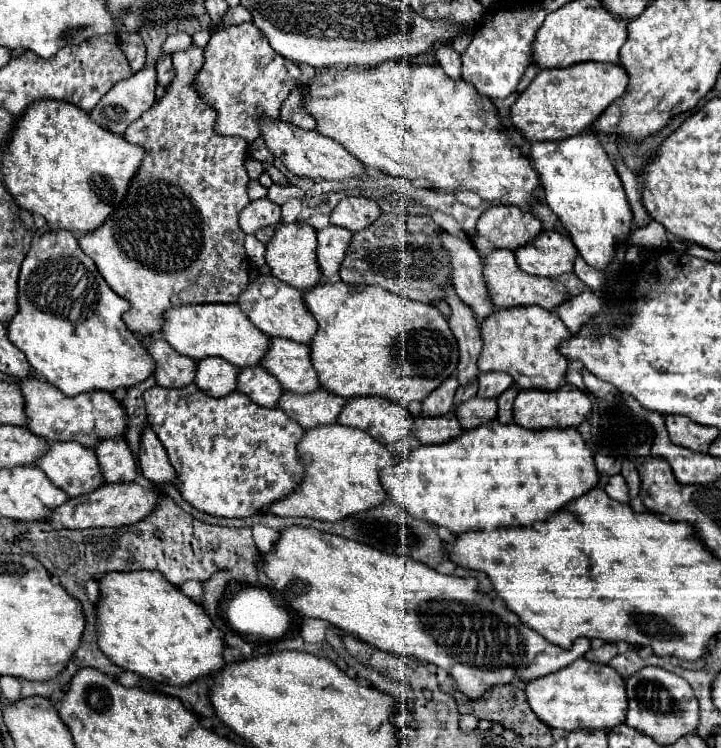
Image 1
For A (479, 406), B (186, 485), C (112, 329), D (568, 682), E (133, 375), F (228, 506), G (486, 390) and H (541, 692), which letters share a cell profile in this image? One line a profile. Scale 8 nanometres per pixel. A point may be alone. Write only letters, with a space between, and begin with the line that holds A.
A
B F
C E
D H
G

